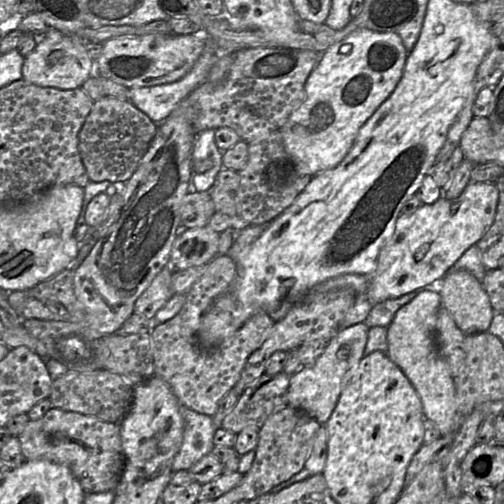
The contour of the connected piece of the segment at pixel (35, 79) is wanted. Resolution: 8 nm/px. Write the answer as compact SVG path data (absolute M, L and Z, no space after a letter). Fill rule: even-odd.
M50 29L46 36L39 38L34 50L24 58L22 79L40 87L72 90L80 88L90 76L94 76L96 62L89 57L81 38L64 35L56 29Z

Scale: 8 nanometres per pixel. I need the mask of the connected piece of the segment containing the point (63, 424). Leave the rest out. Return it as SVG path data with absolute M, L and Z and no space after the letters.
M53 407L43 417L30 420L18 438L26 460L48 460L67 466L85 493L114 491L122 476L125 455L121 443L120 423L104 422L92 416Z

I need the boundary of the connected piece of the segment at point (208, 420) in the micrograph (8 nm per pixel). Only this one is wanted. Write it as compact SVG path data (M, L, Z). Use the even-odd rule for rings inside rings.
M182 406L182 416L183 440L173 460L173 472L189 470L203 456L209 454L214 448L214 434L219 427L211 416L197 413L185 406Z

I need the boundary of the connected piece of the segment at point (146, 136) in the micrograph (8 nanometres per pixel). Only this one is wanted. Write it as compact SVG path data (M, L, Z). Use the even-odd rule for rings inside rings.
M103 97L94 102L79 134L78 151L93 182L125 183L137 169L158 125L130 101Z

